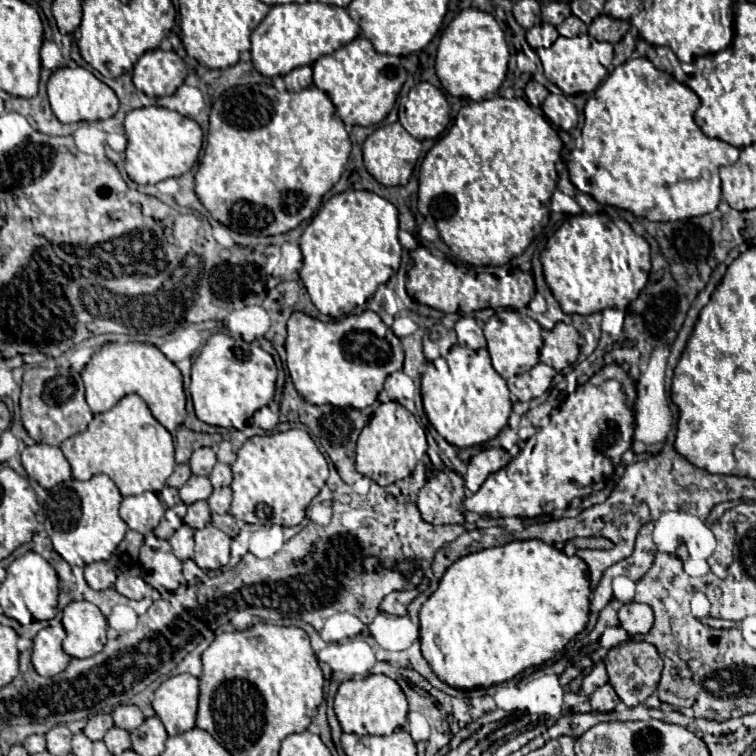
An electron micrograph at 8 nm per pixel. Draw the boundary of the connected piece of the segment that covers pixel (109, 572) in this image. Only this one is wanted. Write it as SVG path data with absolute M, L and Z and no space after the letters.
M96 561L96 563L90 563L84 567L84 579L92 589L102 591L102 589L108 589L114 585L116 573L108 561Z

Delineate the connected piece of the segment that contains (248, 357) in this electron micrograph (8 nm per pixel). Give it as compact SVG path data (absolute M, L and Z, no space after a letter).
M214 333L202 353L192 364L190 393L196 417L208 425L226 429L244 429L254 411L268 405L274 397L276 387L276 365L268 351L242 339L232 339L224 333Z

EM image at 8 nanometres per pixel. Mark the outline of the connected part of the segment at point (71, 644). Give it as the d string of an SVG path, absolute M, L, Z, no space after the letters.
M72 601L66 605L62 625L66 629L64 651L70 657L92 657L106 645L106 617L88 601Z

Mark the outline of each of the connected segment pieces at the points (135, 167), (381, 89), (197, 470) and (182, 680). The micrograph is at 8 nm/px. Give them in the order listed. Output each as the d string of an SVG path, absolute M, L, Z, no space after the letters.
M140 107L124 119L126 129L126 173L138 185L156 185L170 177L180 177L198 161L202 147L200 125L176 111L164 107Z
M362 35L340 47L338 51L320 57L312 65L312 69L314 85L326 91L346 127L380 123L394 107L398 93L406 81L406 69L400 65L400 59L394 55L376 53L376 49L372 49L372 43Z
M202 447L202 449L196 449L190 457L190 469L194 475L210 475L212 473L212 467L216 463L216 453L212 447Z
M186 673L174 675L158 687L158 691L154 693L152 707L170 737L186 733L194 727L198 695L198 679Z

